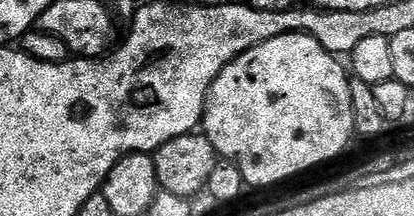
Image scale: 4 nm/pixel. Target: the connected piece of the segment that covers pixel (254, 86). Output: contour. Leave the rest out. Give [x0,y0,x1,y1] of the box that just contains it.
[200,35,355,188]

